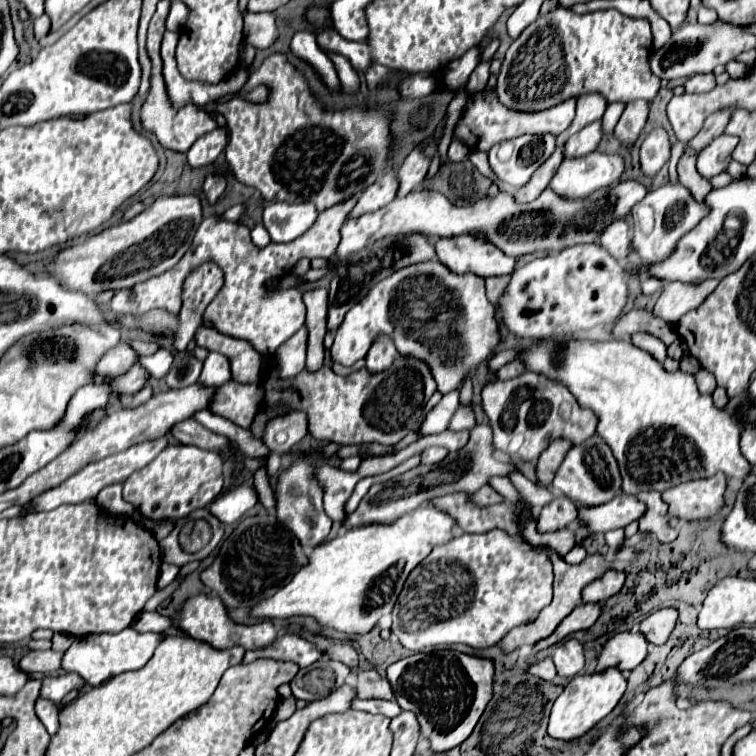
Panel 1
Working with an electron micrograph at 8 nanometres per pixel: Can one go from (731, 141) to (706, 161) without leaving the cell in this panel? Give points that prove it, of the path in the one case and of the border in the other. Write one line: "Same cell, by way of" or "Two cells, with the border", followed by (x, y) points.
Same cell, by way of (730, 141)

